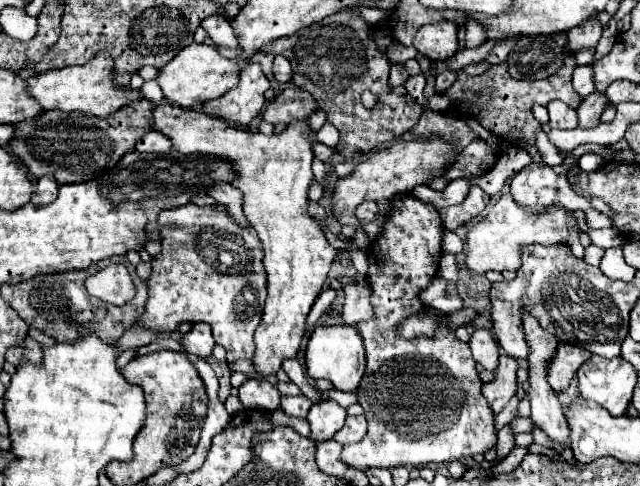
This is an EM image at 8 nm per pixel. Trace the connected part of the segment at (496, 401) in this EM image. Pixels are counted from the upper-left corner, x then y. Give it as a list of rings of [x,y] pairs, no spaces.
[[[500,356],[500,366],[498,366],[498,380],[494,384],[484,384],[482,386],[482,396],[488,400],[490,408],[494,414],[498,414],[514,396],[516,392],[516,360],[512,356]]]

